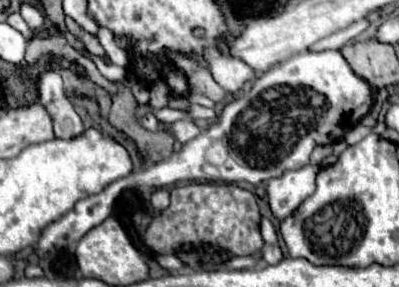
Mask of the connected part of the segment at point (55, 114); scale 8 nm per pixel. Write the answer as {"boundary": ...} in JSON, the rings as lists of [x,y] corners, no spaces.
{"boundary":[[[46,71],[40,75],[38,81],[40,101],[48,107],[54,123],[54,137],[56,139],[74,139],[84,133],[84,125],[80,115],[76,113],[74,105],[64,93],[62,77],[56,71]]]}

